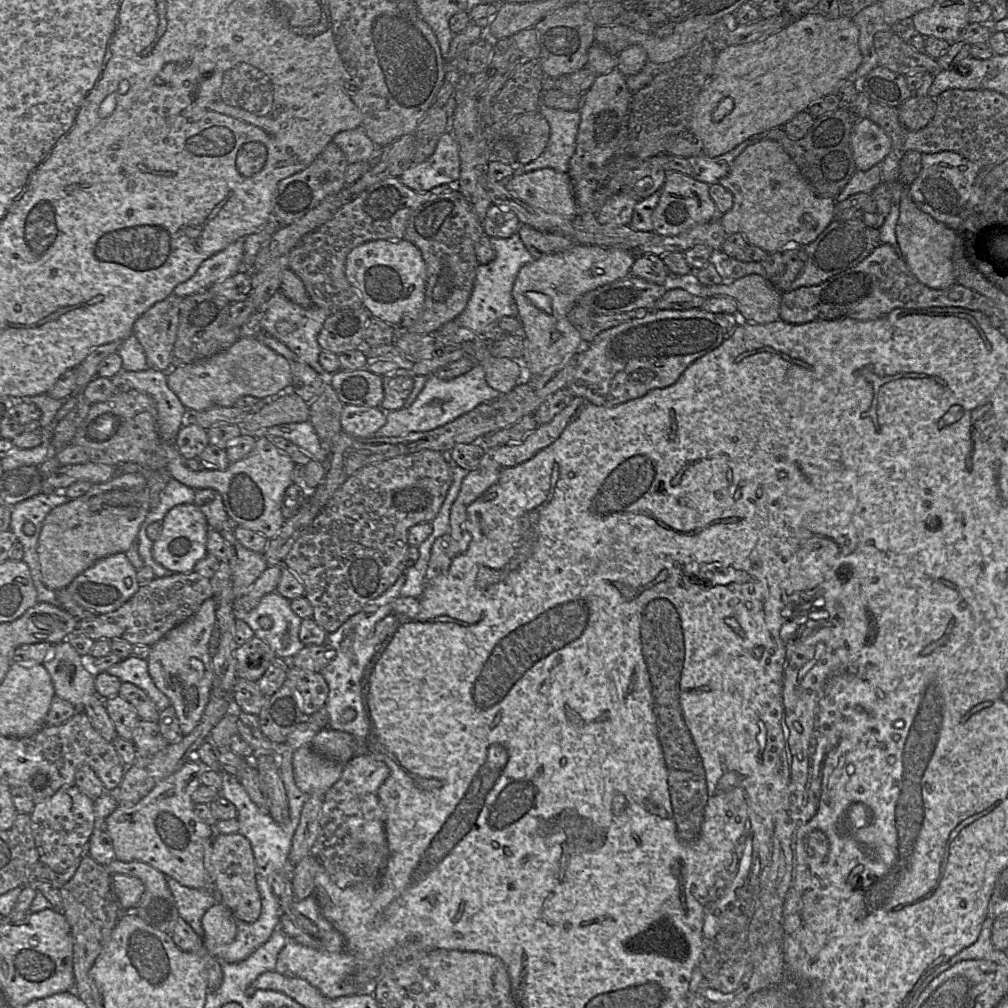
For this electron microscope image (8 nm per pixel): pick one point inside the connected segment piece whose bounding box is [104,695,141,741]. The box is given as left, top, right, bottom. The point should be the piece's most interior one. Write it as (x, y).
(125, 719)

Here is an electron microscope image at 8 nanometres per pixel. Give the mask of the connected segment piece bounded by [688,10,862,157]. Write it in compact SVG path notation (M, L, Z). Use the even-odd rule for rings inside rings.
M814 10L792 20L786 27L764 39L723 48L718 51L712 74L696 98L688 131L700 138L703 154L716 157L755 134L783 127L799 112L806 111L813 101L833 93L843 80L853 78L862 63L858 41L859 30L851 18L840 16L828 19ZM726 97L733 99L733 110L715 122L712 119L713 112Z

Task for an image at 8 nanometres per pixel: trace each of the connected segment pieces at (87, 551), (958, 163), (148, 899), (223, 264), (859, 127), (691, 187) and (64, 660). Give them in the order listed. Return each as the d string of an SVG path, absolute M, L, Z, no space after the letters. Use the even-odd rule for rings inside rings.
M117 473L107 482L93 484L83 496L53 508L43 522L37 547L45 585L52 590L65 588L97 561L117 553L125 553L137 540L140 526L149 511L148 480L139 473Z
M951 151L921 154L921 163L919 175L908 187L909 194L922 212L937 222L953 228L963 218L964 210L968 208L972 186L982 166Z
M114 859L105 867L111 875L121 873L143 882L145 891L133 912L150 926L171 935L173 922L180 916L167 884L167 877L140 861L122 862Z
M237 239L204 260L191 278L174 288L173 294L185 298L235 275L242 269L243 255L244 239Z
M865 118L852 127L851 148L856 170L867 171L885 159L892 143L881 127Z
M667 172L659 202L652 213L655 233L660 236L678 235L698 224L707 223L717 216L719 215L715 203L709 195L709 184L680 172Z
M67 640L55 645L53 653L43 665L50 674L55 695L70 702L78 711L83 711L83 706L88 702L88 698L97 694L96 672L89 665L89 661L81 657Z

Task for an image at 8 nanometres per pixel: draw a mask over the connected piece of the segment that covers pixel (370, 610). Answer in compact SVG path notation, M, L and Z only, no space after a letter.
M403 573L383 594L367 603L358 613L344 622L338 630L329 633L325 641L336 651L335 658L321 671L329 687L328 698L324 705L329 714L327 727L352 734L359 752L365 749L365 741L369 731L362 696L362 681L365 669L378 647L375 645L375 625L392 613L392 604L400 596L400 590L405 580L406 577Z

